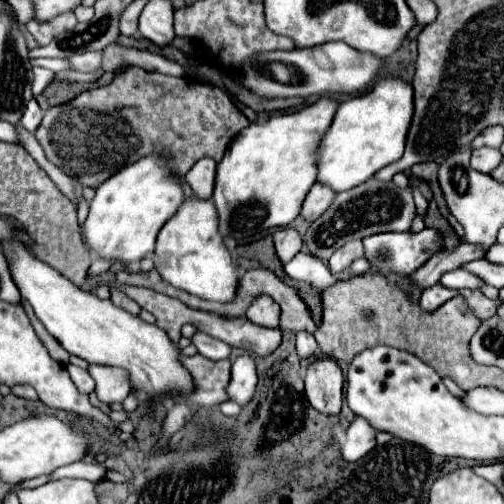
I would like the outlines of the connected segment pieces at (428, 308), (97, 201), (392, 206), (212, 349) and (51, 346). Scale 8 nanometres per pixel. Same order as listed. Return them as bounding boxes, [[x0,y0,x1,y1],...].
[[420,284,456,312],[82,156,184,266],[304,178,416,260],[192,332,232,360],[22,300,70,364]]

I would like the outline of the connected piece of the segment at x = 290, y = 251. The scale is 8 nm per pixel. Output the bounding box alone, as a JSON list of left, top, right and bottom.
[274,228,302,264]

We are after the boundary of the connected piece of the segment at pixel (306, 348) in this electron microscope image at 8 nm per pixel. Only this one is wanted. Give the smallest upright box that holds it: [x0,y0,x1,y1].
[296,332,318,358]

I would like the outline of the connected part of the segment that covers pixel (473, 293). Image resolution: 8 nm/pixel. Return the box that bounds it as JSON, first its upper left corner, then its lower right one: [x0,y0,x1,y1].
[458,290,500,320]

